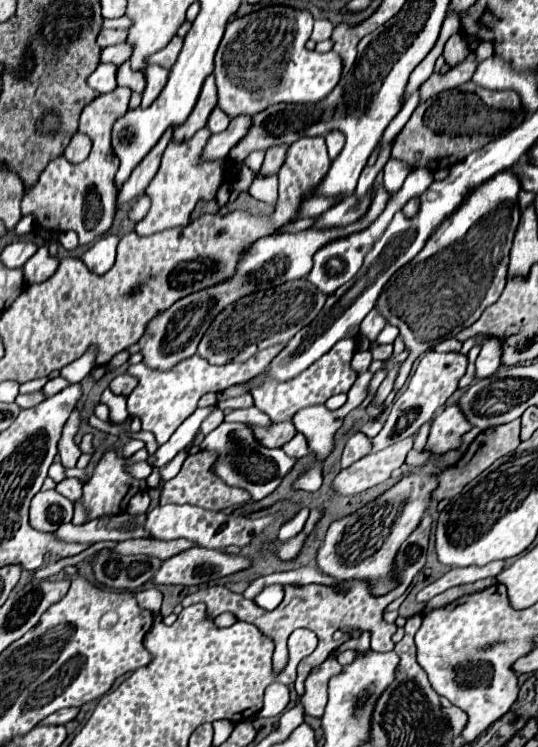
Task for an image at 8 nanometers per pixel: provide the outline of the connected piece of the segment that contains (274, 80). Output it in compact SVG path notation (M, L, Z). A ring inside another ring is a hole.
M281 5L265 7L227 23L215 55L219 107L229 115L257 115L275 103L317 103L339 83L343 61L335 51L320 53L305 47L313 27L309 11Z

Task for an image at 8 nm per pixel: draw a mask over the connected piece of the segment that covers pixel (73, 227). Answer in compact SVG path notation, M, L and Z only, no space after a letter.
M117 87L111 93L99 95L93 103L83 109L79 131L87 133L93 141L91 155L83 163L69 163L65 157L55 157L49 161L45 171L39 175L39 181L33 187L27 187L21 201L21 213L33 215L35 223L49 231L75 231L79 235L79 245L89 245L97 237L105 235L117 211L117 185L115 173L119 159L111 151L111 127L115 119L127 113L131 91L127 87Z

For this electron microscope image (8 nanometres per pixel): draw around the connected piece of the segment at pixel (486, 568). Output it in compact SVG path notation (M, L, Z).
M493 561L493 563L483 565L483 567L471 565L471 567L463 567L463 569L451 569L447 575L443 575L441 579L437 579L437 581L429 583L425 589L421 589L417 593L417 601L427 603L435 595L439 595L439 593L443 593L451 587L473 583L473 581L479 581L479 579L485 579L485 577L497 577L499 571L503 569L503 565L505 565L503 561Z

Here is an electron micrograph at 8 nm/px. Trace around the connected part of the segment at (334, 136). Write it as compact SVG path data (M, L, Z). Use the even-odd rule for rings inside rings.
M331 133L331 139L325 139L327 141L327 151L331 160L334 160L339 153L341 153L341 149L343 149L345 139L343 139L343 135L339 135L339 133Z

